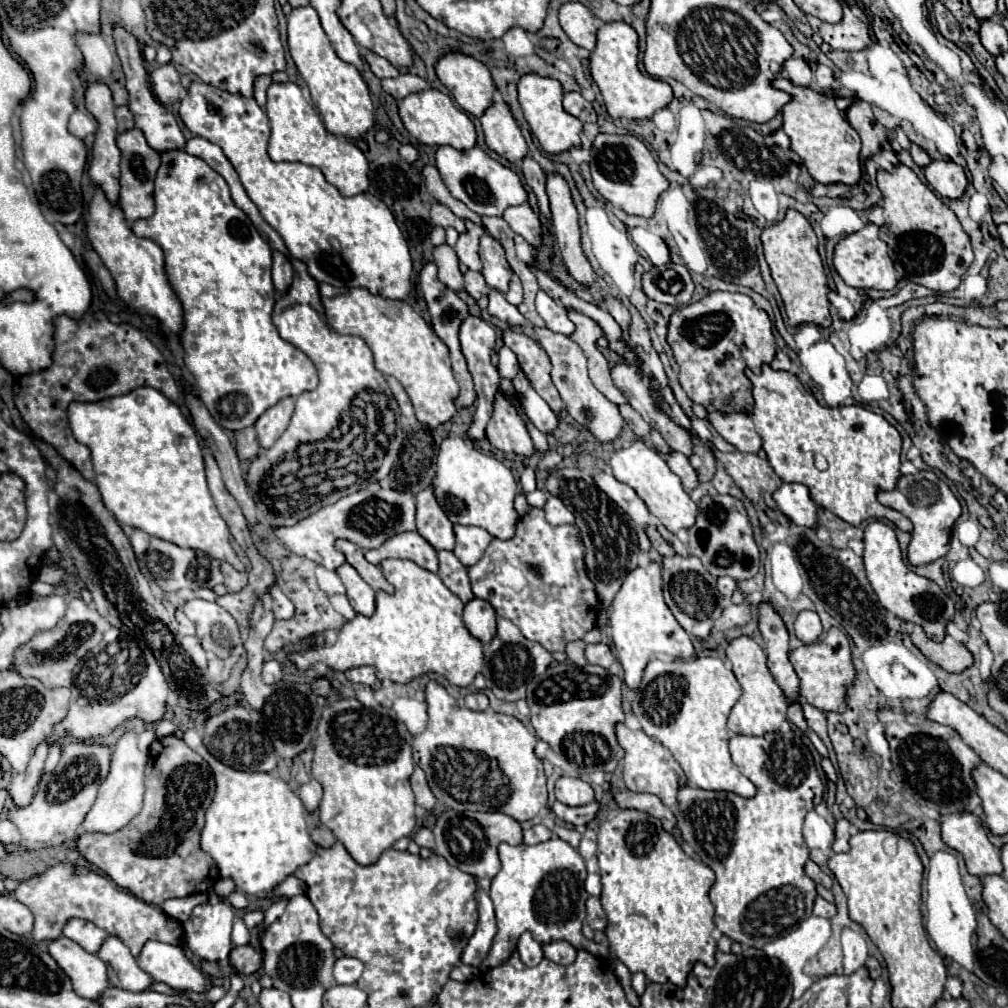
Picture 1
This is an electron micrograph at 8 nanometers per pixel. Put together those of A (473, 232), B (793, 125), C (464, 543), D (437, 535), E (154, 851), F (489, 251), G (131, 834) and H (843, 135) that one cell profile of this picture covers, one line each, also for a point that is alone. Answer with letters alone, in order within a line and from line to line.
A
B H
C
D
E G
F

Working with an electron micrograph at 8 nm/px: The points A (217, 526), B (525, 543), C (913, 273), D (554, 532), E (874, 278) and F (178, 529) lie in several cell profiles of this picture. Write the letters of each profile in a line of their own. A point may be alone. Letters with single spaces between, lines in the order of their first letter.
A F
B D
C
E

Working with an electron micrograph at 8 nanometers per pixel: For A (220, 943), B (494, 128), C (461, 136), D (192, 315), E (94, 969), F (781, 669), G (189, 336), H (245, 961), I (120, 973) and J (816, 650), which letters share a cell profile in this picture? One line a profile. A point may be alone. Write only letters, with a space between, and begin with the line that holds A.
A
B
C
D G
E
F
H
I
J

